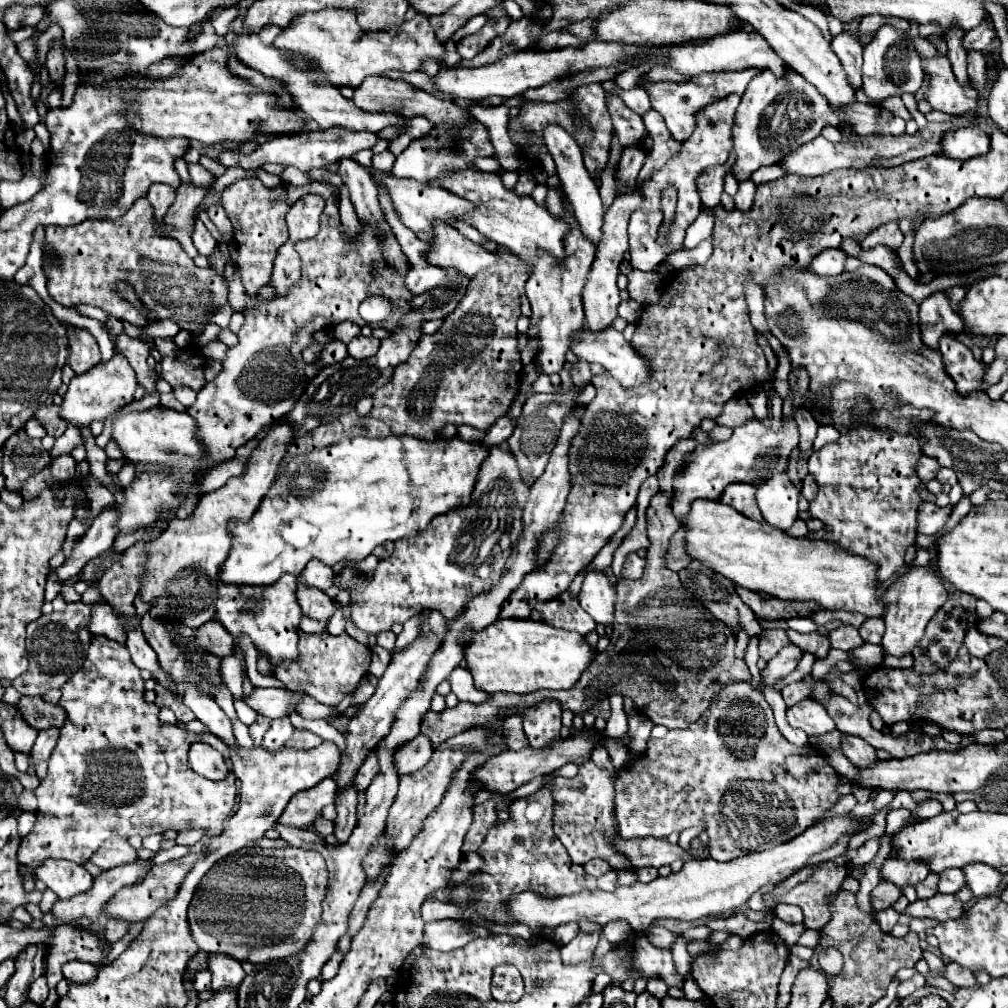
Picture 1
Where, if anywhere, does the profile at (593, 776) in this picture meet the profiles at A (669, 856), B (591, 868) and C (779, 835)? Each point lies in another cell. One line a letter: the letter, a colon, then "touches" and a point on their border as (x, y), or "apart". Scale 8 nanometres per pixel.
A: touches (621, 852)
B: touches (598, 858)
C: touches (613, 807)

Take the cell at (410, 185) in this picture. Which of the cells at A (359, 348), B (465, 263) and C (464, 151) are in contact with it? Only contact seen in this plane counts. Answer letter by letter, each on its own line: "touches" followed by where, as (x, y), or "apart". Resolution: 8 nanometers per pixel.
A: apart
B: touches (433, 227)
C: touches (410, 177)

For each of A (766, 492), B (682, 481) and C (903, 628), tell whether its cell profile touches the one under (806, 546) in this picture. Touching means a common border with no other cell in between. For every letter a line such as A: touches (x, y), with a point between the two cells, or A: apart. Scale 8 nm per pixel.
A: touches (774, 526)
B: touches (694, 500)
C: touches (885, 605)

